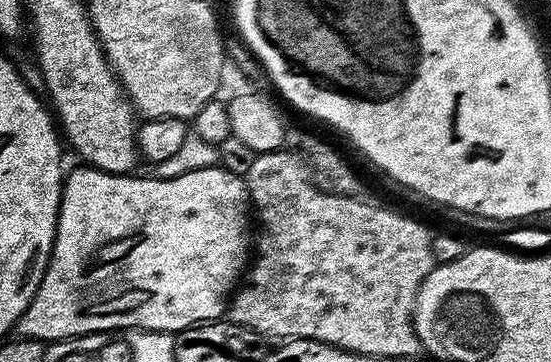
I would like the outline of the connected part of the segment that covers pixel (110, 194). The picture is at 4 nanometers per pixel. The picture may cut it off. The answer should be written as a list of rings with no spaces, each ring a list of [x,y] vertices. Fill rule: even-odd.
[[[78,165],[66,172],[63,180],[63,196],[59,201],[59,220],[55,222],[55,243],[51,247],[51,259],[39,280],[39,288],[29,301],[25,313],[21,313],[17,331],[24,339],[76,338],[78,335],[111,331],[118,333],[123,327],[139,327],[143,331],[178,333],[187,327],[198,327],[201,323],[215,321],[228,310],[229,300],[236,290],[237,280],[244,274],[249,263],[249,235],[247,239],[247,219],[249,223],[249,196],[247,180],[234,175],[222,165],[187,172],[176,179],[134,179],[134,174],[110,175],[108,171],[98,171],[90,165]]]

